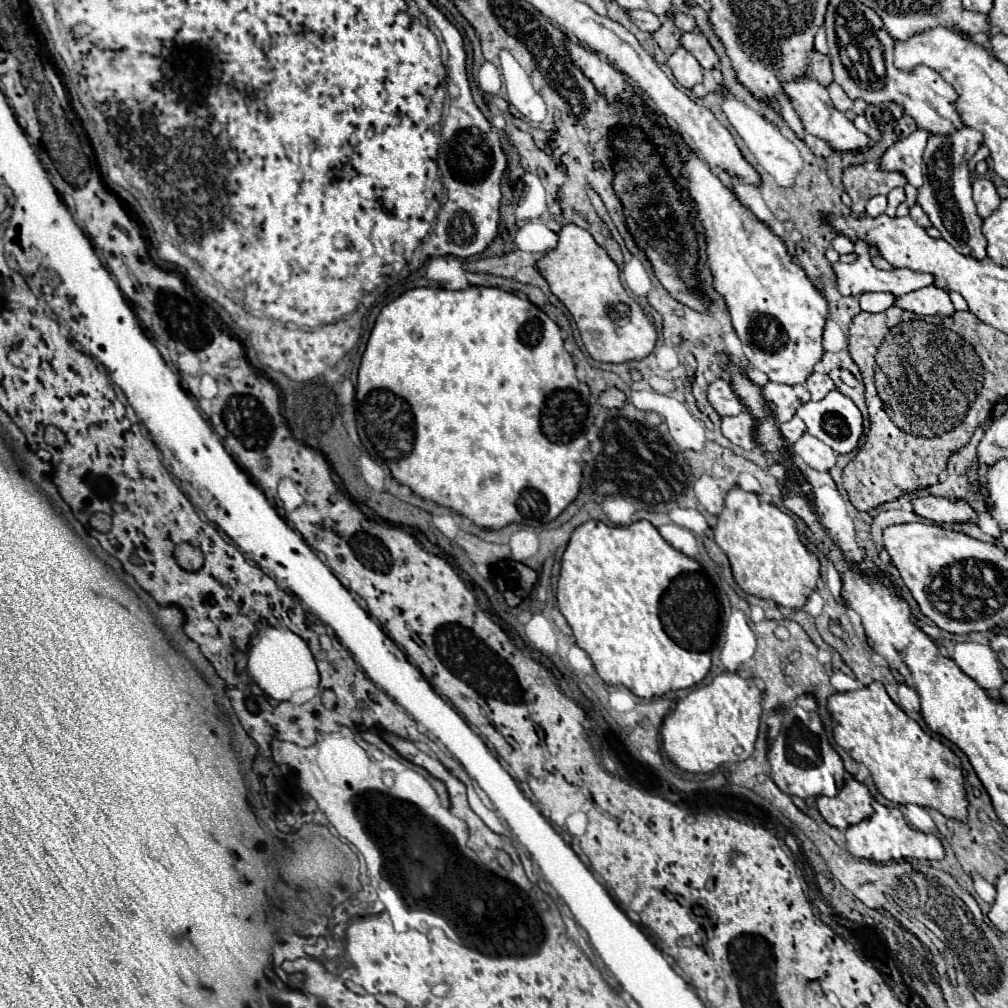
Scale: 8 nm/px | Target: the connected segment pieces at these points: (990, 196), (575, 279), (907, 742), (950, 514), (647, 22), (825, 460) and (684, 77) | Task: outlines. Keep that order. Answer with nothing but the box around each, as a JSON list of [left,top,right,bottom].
[[973,178,1001,218],[537,224,657,362],[829,682,969,822],[913,496,979,524],[627,10,661,34],[793,434,837,472],[667,48,703,88]]

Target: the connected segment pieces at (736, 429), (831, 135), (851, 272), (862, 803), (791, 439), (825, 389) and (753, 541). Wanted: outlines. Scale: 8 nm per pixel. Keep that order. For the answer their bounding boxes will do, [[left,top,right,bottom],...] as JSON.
[[721,412,759,450],[781,74,873,150],[833,238,935,296],[817,778,873,830],[781,416,805,444],[805,372,835,402],[715,486,819,608]]

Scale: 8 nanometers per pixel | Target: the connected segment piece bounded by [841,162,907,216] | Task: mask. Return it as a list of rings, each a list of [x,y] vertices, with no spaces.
[[[877,162],[847,166],[843,170],[843,186],[853,200],[853,214],[863,216],[865,204],[877,194],[889,194],[893,188],[903,188],[907,180],[899,172],[877,172]]]

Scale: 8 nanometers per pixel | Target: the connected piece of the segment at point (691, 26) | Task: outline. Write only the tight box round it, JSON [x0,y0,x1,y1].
[675,12,697,32]

